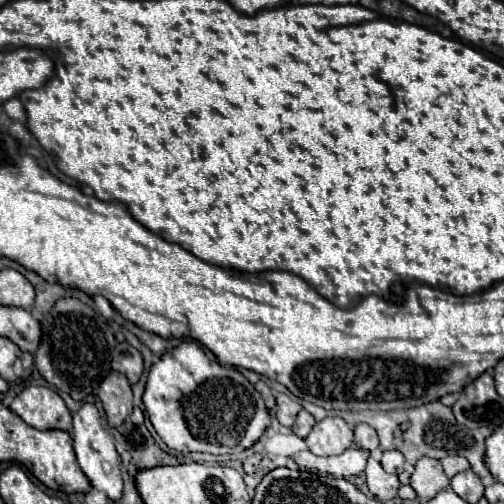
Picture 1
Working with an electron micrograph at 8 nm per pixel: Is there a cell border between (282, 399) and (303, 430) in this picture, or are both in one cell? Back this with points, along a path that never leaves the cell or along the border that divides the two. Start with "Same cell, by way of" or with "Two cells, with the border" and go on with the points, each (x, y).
Two cells, with the border (292, 427), (295, 423), (295, 420), (297, 419), (297, 414), (302, 409)

